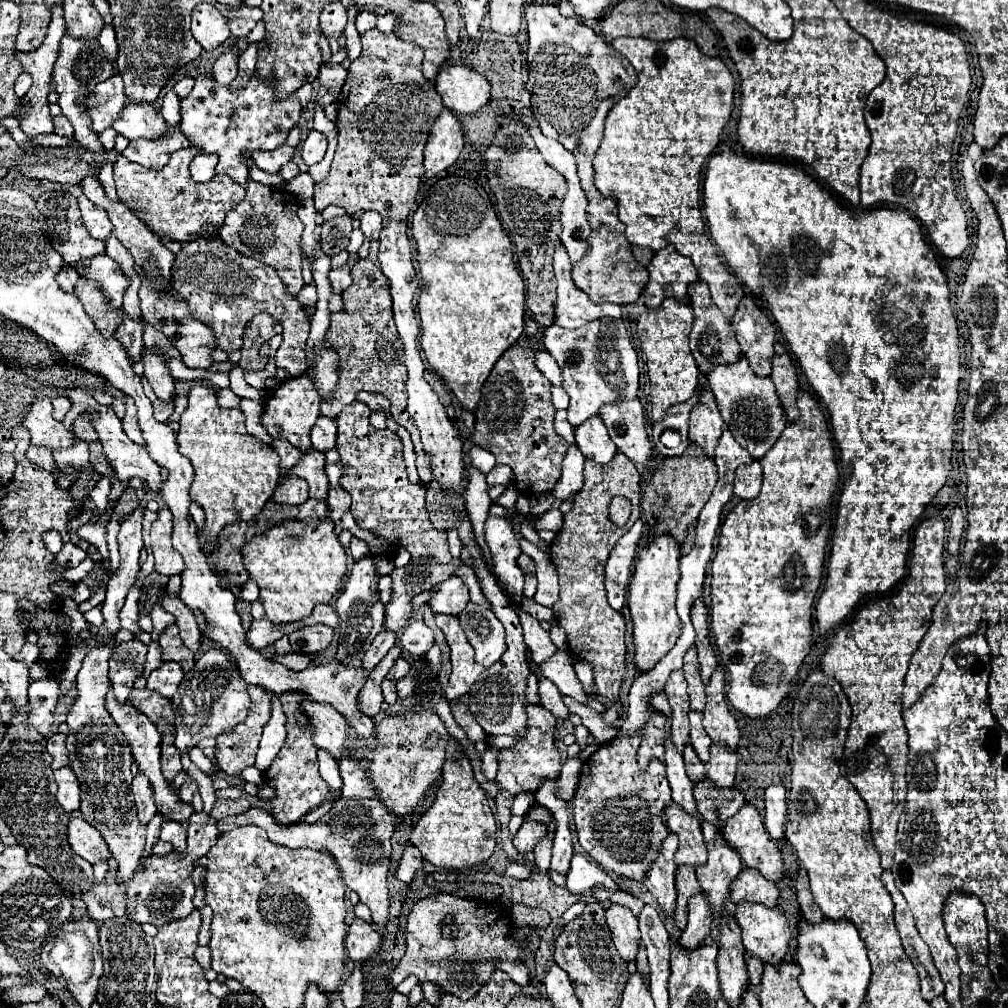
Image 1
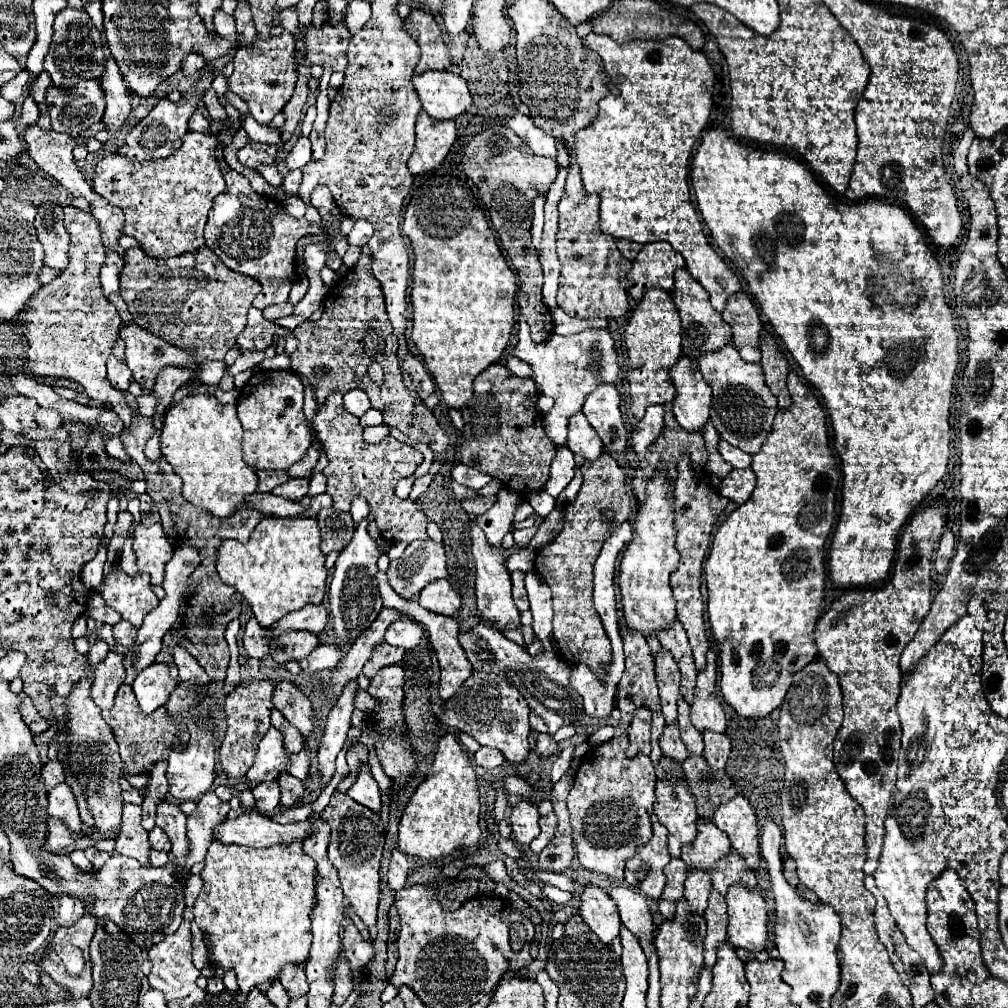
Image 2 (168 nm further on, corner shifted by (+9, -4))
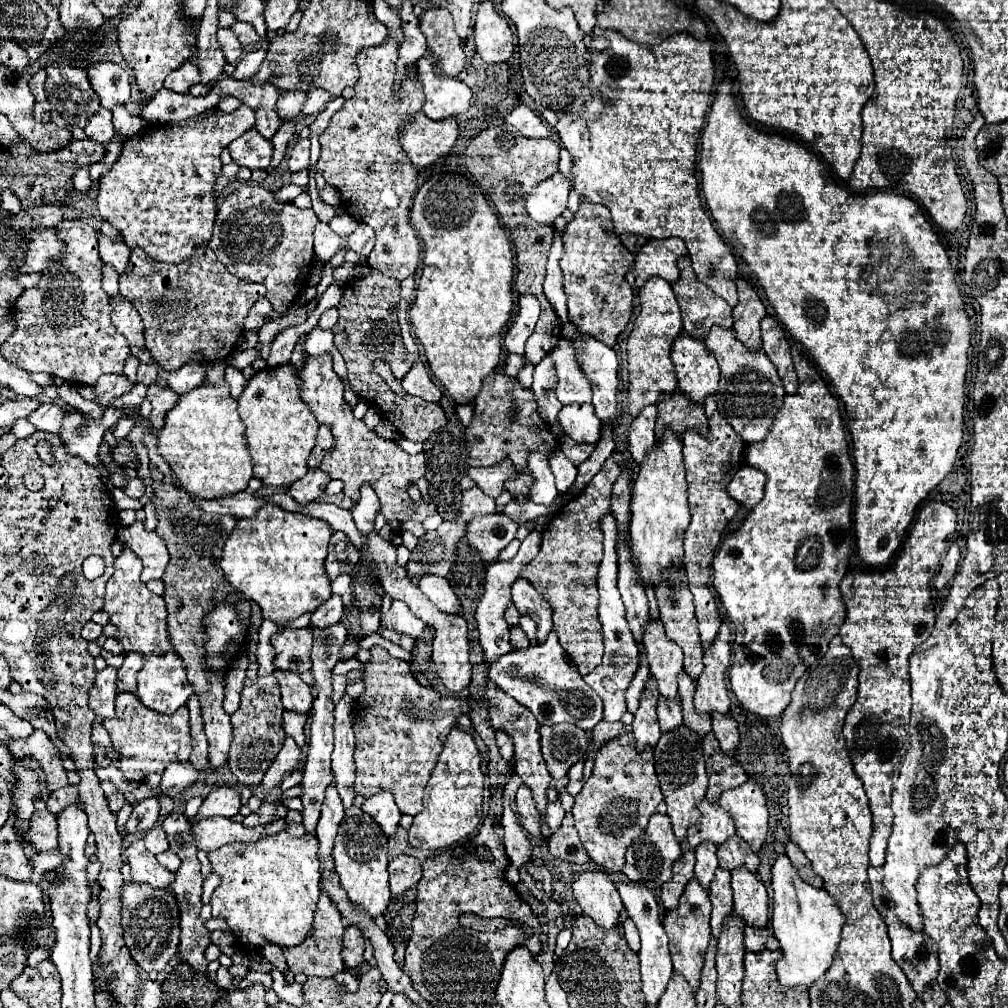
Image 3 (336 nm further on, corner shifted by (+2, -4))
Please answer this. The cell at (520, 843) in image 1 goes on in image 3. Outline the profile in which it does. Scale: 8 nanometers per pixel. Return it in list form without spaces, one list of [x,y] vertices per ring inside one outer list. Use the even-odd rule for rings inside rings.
[[[521,786],[517,790],[517,818],[519,818],[519,824],[525,828],[525,832],[529,836],[541,836],[541,814],[535,806],[535,800],[533,800],[533,792],[527,788],[527,786]]]

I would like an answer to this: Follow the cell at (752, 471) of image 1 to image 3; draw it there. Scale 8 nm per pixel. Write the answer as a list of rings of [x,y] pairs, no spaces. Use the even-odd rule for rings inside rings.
[[[743,466],[735,472],[733,480],[727,486],[727,492],[729,492],[731,498],[741,502],[745,508],[753,508],[763,498],[765,480],[767,480],[765,474],[759,472],[757,468]]]

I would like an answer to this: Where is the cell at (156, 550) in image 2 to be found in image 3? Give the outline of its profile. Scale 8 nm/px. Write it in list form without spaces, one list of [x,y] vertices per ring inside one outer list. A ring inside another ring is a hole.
[[[135,522],[125,530],[123,542],[129,544],[133,552],[143,560],[143,574],[141,574],[143,582],[163,576],[169,562],[169,552],[165,542],[159,538],[155,530],[147,532],[141,522]]]

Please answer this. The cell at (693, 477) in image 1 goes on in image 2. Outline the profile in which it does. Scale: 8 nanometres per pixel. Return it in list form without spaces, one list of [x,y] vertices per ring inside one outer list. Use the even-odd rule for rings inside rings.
[[[668,406],[668,412],[664,414],[664,432],[656,438],[656,442],[648,448],[644,460],[640,460],[640,468],[636,472],[636,478],[632,482],[634,496],[638,502],[644,500],[646,484],[652,478],[656,470],[668,470],[672,476],[672,482],[676,480],[676,462],[682,452],[692,456],[692,466],[704,466],[708,460],[708,452],[704,448],[704,438],[700,432],[684,432],[680,424],[676,424],[674,412]]]

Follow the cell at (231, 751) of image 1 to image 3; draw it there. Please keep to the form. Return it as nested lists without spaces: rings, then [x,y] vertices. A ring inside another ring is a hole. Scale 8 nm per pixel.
[[[275,676],[255,678],[253,684],[241,692],[241,706],[231,716],[233,742],[227,760],[229,770],[235,774],[239,784],[257,786],[263,780],[265,770],[269,768],[271,760],[275,758],[275,752],[279,752],[283,744],[285,732],[281,728],[281,714],[283,714],[283,704],[281,704],[279,682],[275,680]]]

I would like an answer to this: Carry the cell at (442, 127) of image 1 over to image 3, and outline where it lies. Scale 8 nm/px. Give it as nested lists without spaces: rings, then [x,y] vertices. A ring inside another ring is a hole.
[[[419,112],[415,116],[415,122],[403,128],[401,144],[417,168],[427,168],[449,154],[457,136],[459,124],[455,118],[435,122]]]

